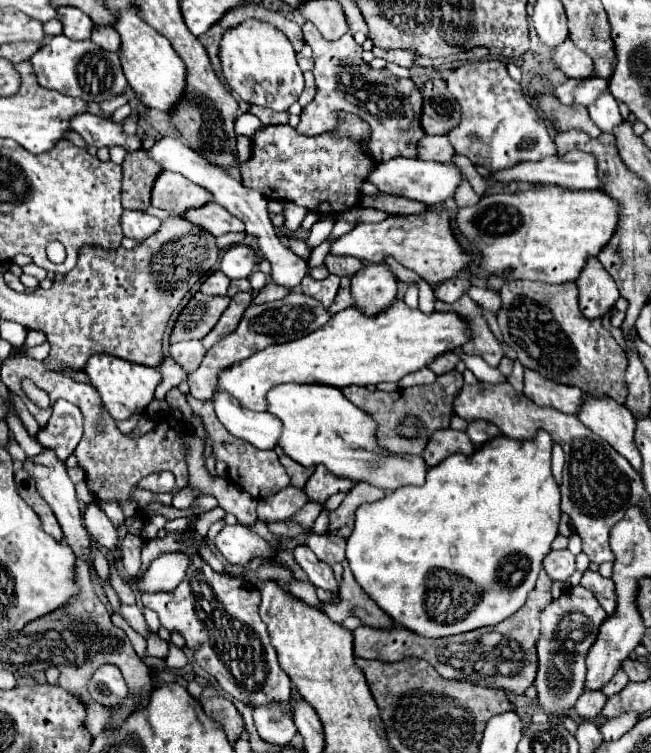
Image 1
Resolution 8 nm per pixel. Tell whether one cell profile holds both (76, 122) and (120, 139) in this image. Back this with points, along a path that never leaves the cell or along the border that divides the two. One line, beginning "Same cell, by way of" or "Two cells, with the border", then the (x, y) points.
Same cell, by way of (89, 123)

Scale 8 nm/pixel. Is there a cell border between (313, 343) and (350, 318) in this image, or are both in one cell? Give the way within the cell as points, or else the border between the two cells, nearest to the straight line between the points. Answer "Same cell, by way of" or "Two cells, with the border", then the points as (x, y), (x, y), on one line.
Same cell, by way of (316, 343)

